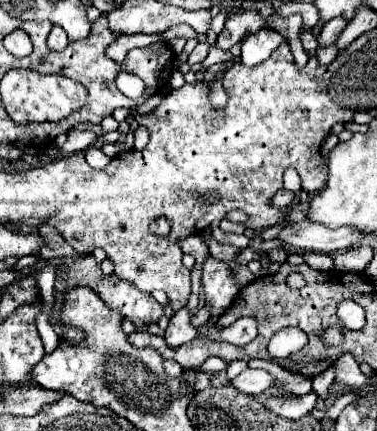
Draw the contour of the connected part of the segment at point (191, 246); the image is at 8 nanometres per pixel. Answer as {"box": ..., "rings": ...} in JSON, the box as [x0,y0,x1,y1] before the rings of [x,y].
{"box":[184,237,208,265],"rings":[[[186,237],[184,239],[184,253],[192,253],[194,257],[196,257],[196,263],[198,265],[202,265],[202,259],[206,259],[206,255],[208,255],[208,249],[206,249],[206,245],[202,243],[202,239],[200,237]]]}

